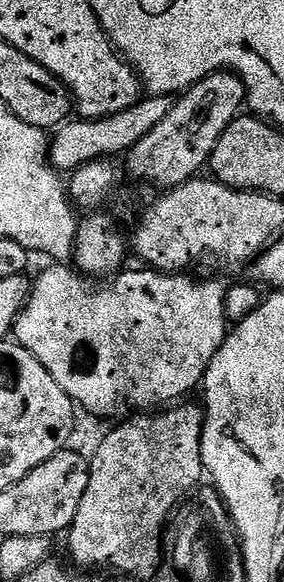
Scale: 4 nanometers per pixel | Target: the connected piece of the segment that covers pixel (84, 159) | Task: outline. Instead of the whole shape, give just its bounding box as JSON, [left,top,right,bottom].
[49,95,173,175]

